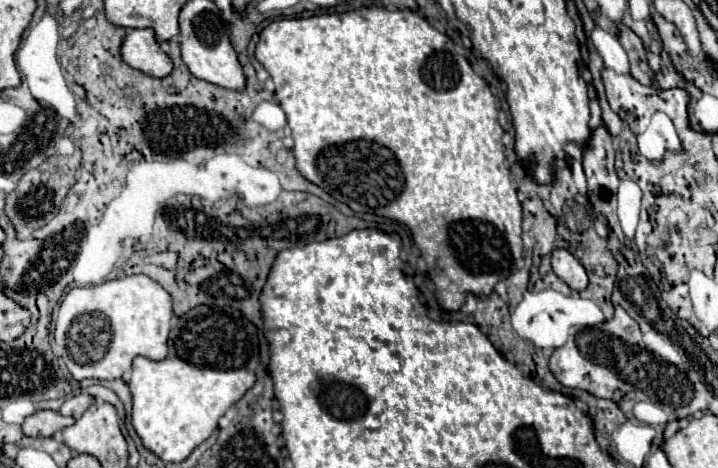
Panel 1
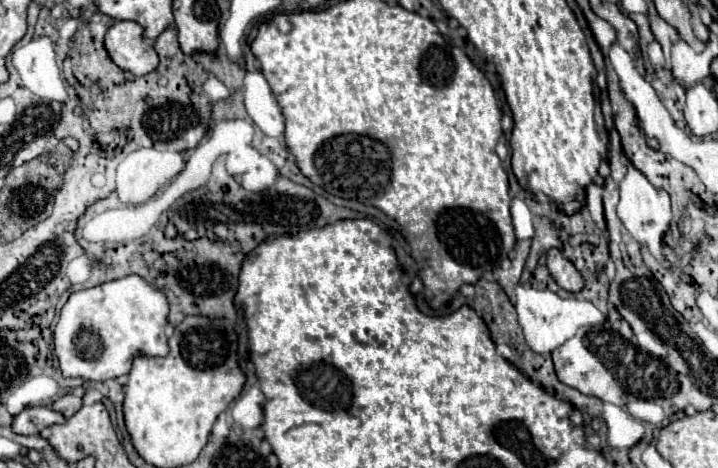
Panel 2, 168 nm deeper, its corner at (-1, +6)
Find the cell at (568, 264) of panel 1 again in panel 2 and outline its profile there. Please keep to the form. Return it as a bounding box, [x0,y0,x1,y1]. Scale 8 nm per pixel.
[546,249,584,293]

